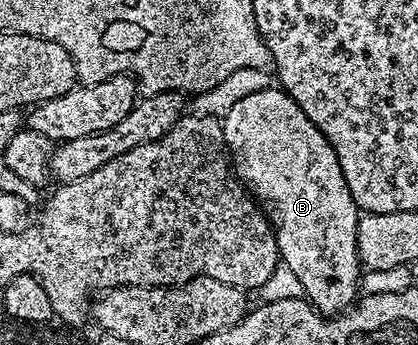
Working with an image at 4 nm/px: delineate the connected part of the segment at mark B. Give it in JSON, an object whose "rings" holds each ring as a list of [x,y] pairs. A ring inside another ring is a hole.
{"rings":[[[271,87],[264,91],[256,91],[256,95],[248,95],[245,99],[240,99],[240,103],[235,103],[232,111],[228,111],[225,117],[221,118],[222,130],[226,136],[226,146],[230,149],[230,156],[234,172],[238,174],[243,185],[259,202],[266,201],[265,208],[268,210],[269,216],[272,218],[272,224],[275,233],[278,235],[278,255],[283,266],[290,268],[290,273],[296,280],[302,284],[305,300],[311,302],[315,309],[323,315],[334,315],[339,311],[345,311],[355,304],[358,293],[358,269],[360,270],[360,262],[358,259],[358,219],[360,210],[358,204],[352,199],[352,195],[348,191],[348,183],[342,174],[340,163],[336,159],[336,151],[328,143],[328,139],[319,131],[312,123],[312,119],[308,119],[308,115],[304,115],[304,111],[298,106],[289,93],[278,87]]]}

